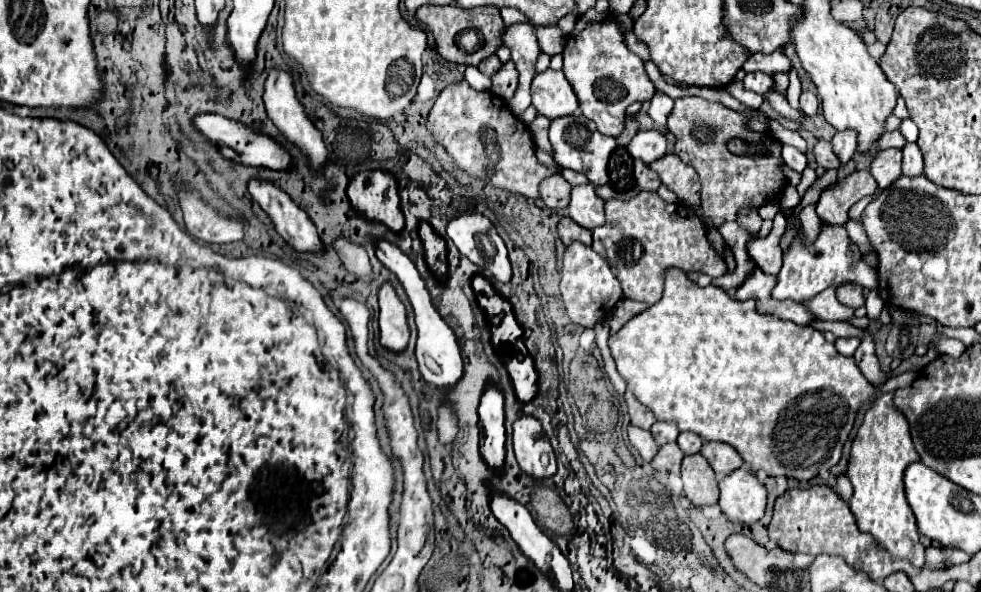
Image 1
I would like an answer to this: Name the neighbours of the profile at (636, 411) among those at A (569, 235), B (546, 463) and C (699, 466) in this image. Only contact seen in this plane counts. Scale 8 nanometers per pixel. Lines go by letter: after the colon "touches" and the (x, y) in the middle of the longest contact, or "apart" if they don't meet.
A: apart
B: apart
C: apart

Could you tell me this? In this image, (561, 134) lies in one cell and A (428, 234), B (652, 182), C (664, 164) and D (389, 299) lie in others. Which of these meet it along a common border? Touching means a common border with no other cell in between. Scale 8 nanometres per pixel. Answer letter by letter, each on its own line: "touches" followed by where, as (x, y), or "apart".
A: apart
B: apart
C: apart
D: apart

